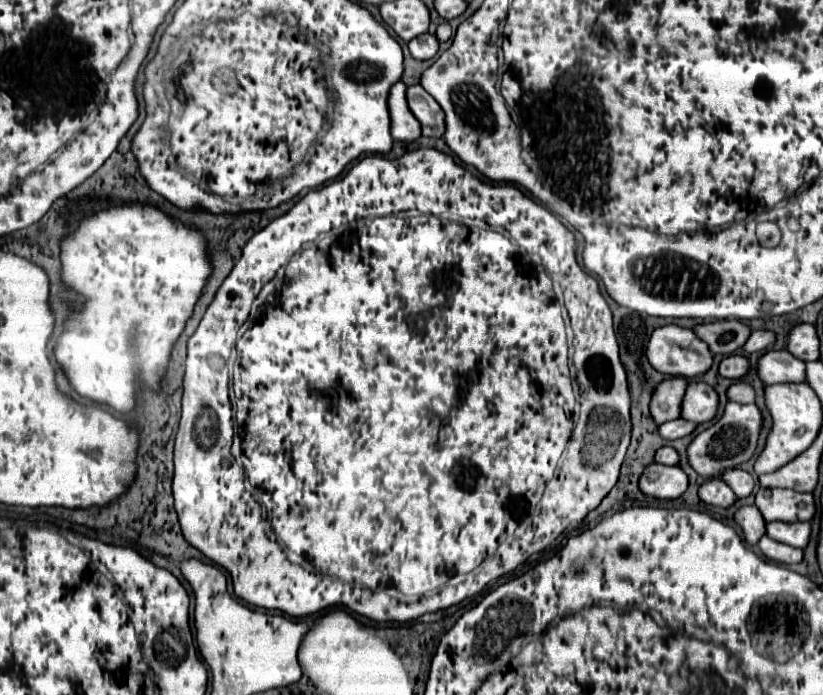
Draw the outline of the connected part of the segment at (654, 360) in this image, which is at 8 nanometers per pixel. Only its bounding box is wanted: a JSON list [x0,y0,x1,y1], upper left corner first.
[646,324,714,378]

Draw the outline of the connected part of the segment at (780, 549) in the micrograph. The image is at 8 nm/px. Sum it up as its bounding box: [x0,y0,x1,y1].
[758,536,804,564]

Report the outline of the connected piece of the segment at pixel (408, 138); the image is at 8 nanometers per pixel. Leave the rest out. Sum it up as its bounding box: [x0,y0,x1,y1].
[388,82,420,142]

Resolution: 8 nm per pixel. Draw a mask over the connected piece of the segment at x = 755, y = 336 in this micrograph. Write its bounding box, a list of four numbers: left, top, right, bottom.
[744,330,776,352]

